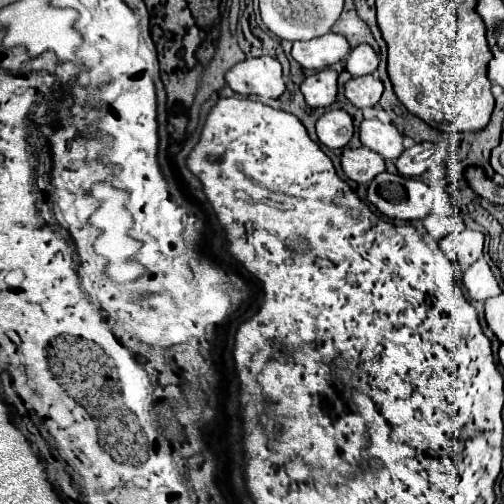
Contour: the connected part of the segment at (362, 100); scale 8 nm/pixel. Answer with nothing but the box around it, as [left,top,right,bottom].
[346,75,384,107]

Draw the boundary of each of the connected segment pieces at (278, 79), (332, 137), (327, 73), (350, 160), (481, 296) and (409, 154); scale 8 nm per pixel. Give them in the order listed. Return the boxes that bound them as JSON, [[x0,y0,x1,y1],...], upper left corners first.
[[226,57,286,99],[316,109,354,149],[302,69,338,109],[342,147,386,183],[462,259,502,301],[396,143,430,177]]

